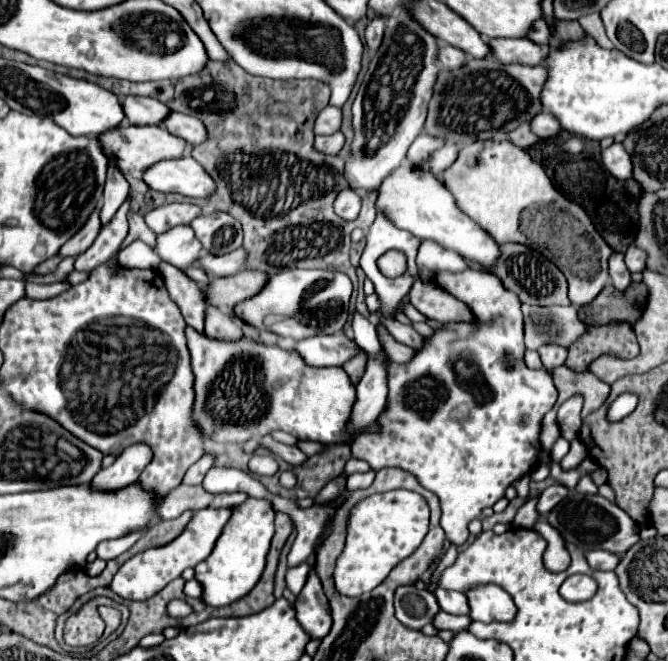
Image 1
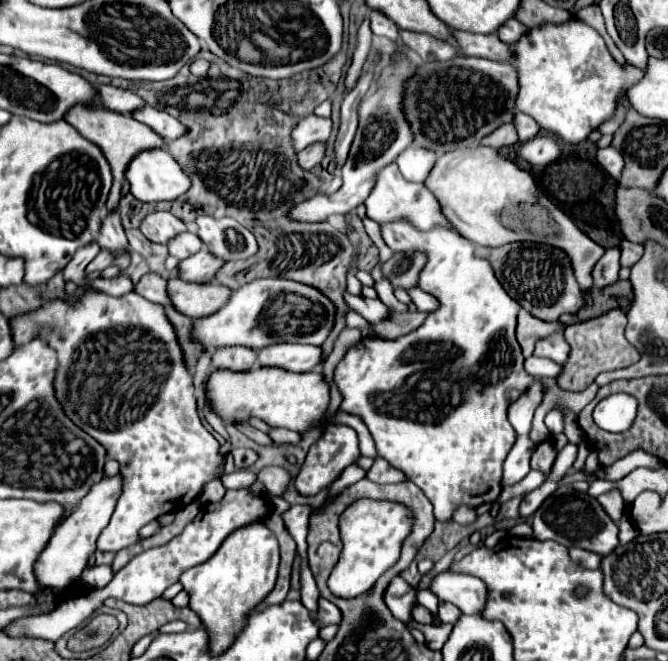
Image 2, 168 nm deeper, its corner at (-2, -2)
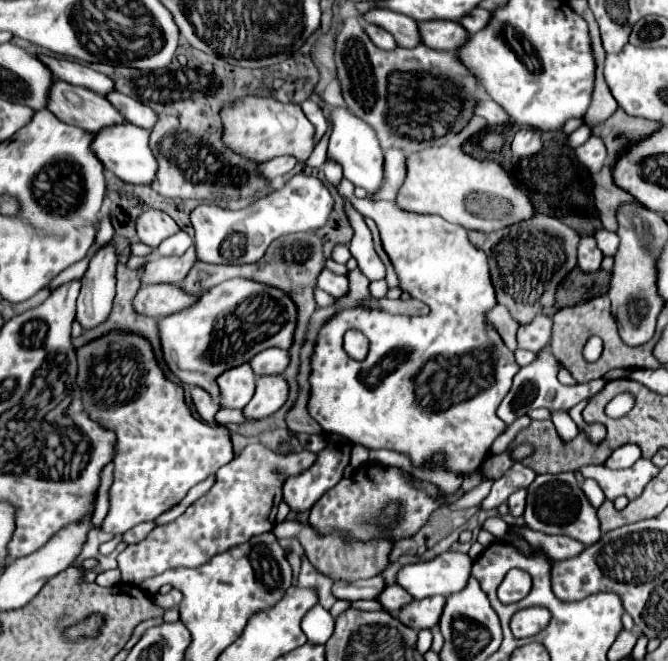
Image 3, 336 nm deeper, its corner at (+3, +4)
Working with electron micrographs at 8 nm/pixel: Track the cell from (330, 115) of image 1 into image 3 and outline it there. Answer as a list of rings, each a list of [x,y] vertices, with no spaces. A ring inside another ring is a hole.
[[[241,97],[227,101],[221,107],[221,125],[223,143],[231,151],[255,163],[269,161],[277,155],[293,155],[299,163],[303,163],[313,151],[313,125],[303,115],[301,107],[293,103],[279,103],[263,97]]]

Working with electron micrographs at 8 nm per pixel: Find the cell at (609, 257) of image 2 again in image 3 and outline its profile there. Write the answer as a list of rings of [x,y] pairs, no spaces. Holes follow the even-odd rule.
[[[581,237],[577,245],[577,267],[581,271],[597,271],[601,265],[603,253],[597,249],[593,237]]]

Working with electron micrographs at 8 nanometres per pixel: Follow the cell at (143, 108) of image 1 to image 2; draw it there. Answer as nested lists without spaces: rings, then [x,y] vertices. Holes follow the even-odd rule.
[[[98,85],[98,93],[102,105],[116,113],[134,113],[146,105],[144,99],[140,99],[136,93],[112,85]]]

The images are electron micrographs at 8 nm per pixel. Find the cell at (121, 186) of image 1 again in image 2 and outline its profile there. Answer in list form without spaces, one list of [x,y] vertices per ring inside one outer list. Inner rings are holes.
[[[118,209],[106,213],[100,225],[100,235],[98,235],[98,245],[104,249],[110,249],[112,253],[122,253],[128,249],[128,239],[120,221]]]

